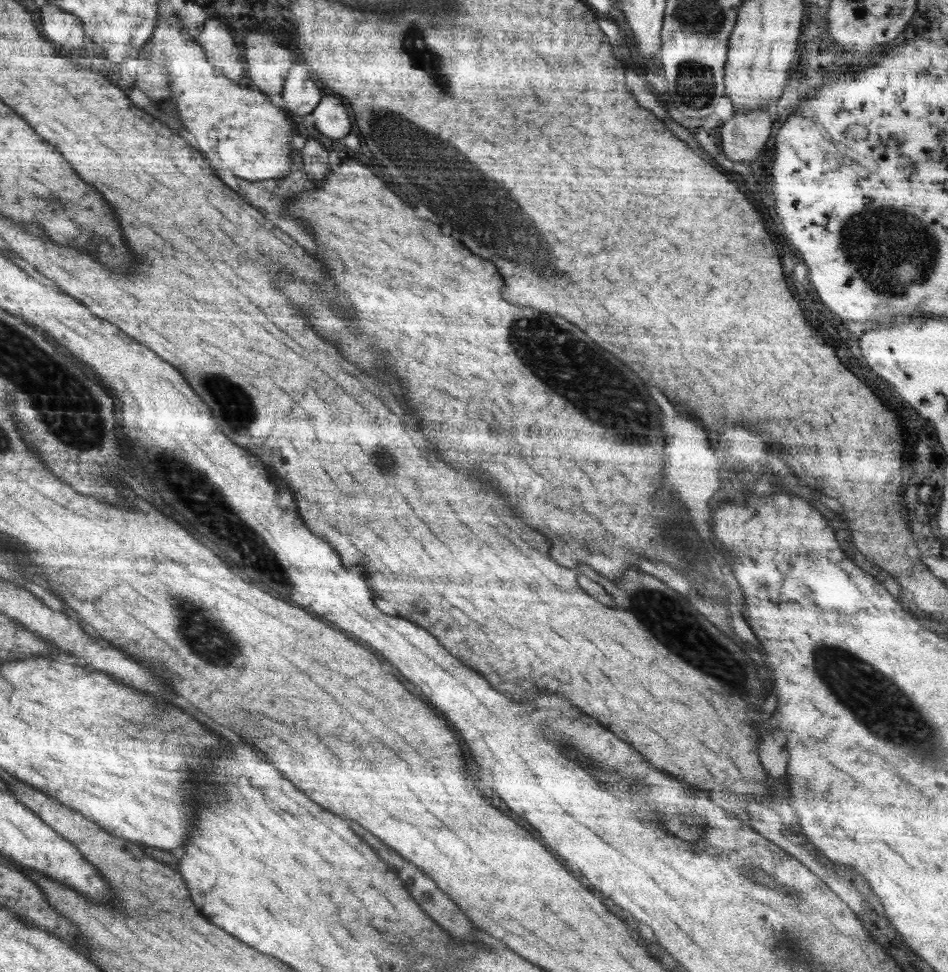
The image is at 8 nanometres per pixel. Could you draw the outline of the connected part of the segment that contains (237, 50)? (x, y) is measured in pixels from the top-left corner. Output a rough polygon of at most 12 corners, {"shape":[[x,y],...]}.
{"shape":[[208,20],[194,40],[207,61],[238,83],[242,49],[222,22]]}

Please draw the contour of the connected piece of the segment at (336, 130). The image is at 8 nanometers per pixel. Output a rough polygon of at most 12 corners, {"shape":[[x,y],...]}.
{"shape":[[324,94],[310,115],[318,132],[335,142],[350,134],[342,102]]}

